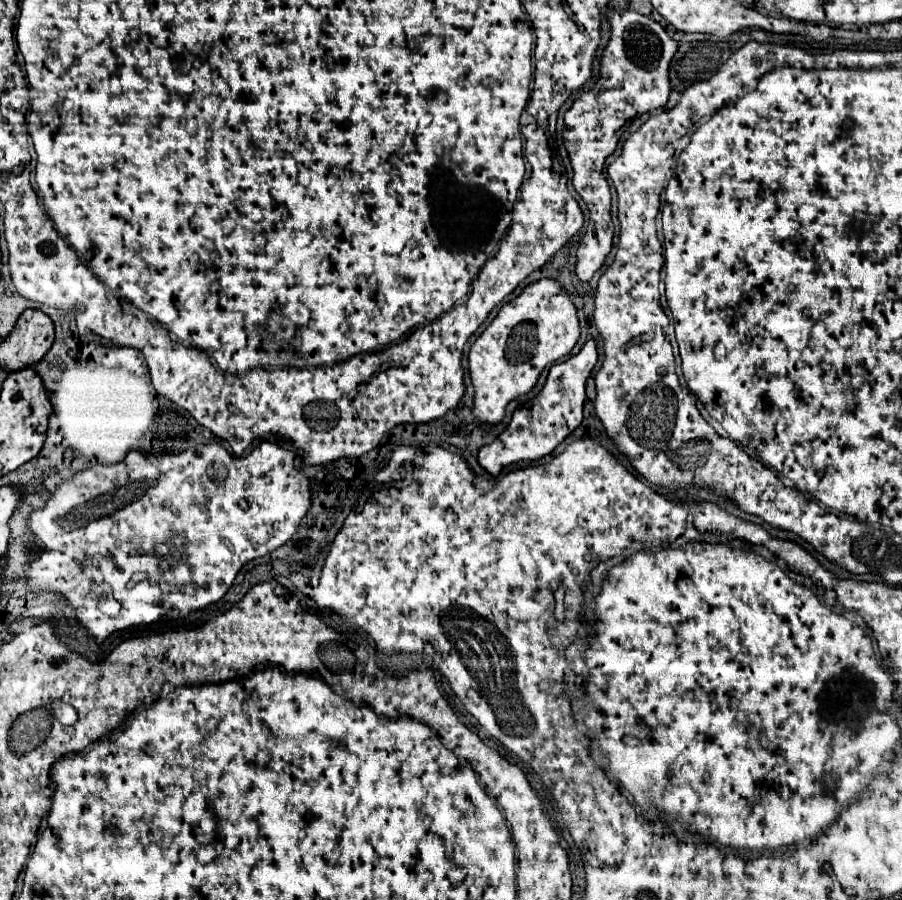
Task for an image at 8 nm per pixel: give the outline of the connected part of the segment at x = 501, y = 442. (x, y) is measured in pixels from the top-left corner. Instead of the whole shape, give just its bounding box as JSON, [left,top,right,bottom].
[479,340,597,477]

